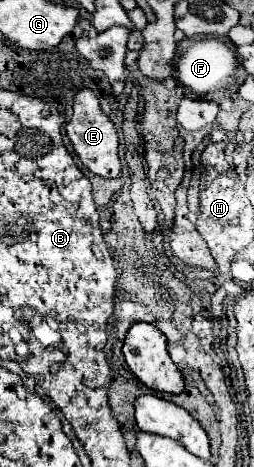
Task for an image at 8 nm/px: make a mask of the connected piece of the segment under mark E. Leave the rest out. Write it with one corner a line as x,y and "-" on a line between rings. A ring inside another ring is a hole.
85,88
75,94
73,116
65,130
67,130
67,138
73,144
75,154
79,156
81,164
89,172
93,172
95,176
101,176
101,178
117,178
119,176
121,162
119,162
119,154
117,154
117,146
119,146
117,132
115,132
115,126
111,124
111,120
101,112
99,98
97,98
95,90

